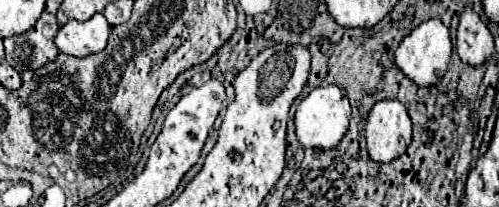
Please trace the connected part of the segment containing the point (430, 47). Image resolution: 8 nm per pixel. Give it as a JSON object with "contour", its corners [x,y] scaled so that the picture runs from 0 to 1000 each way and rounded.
{"contour":[[[866,87],[850,116],[842,116],[838,135],[830,135],[798,222],[794,242],[794,319],[810,348],[814,377],[822,377],[830,406],[846,415],[846,425],[862,425],[874,415],[890,348],[898,338],[898,300],[902,300],[902,251],[906,251],[906,203],[902,203],[902,155],[898,135]]]}

